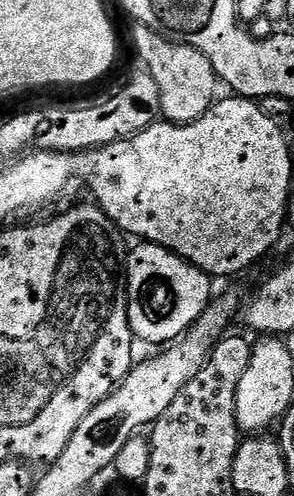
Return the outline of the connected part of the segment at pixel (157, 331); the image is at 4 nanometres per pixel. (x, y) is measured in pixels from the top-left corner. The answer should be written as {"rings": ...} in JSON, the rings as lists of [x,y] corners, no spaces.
{"rings":[[[151,243],[137,244],[137,249],[127,254],[126,257],[126,284],[128,286],[128,318],[132,328],[133,338],[149,341],[156,347],[164,347],[181,338],[187,333],[188,328],[208,310],[213,300],[213,278],[198,268],[196,265],[183,261],[176,253],[171,253],[166,247]]]}

